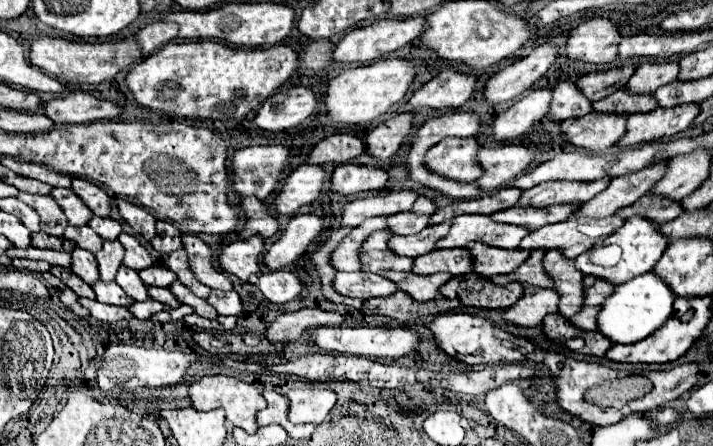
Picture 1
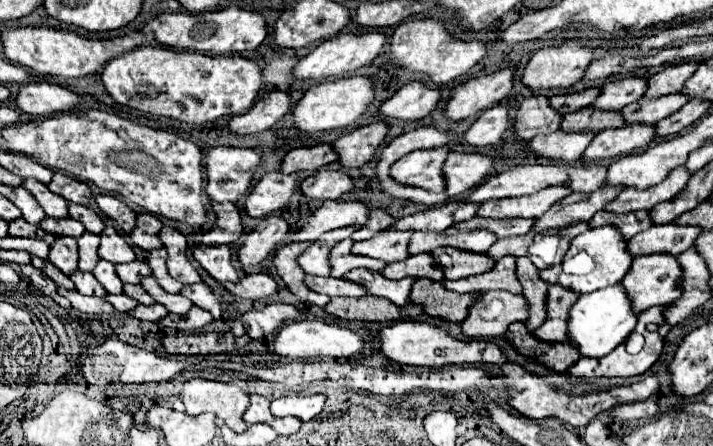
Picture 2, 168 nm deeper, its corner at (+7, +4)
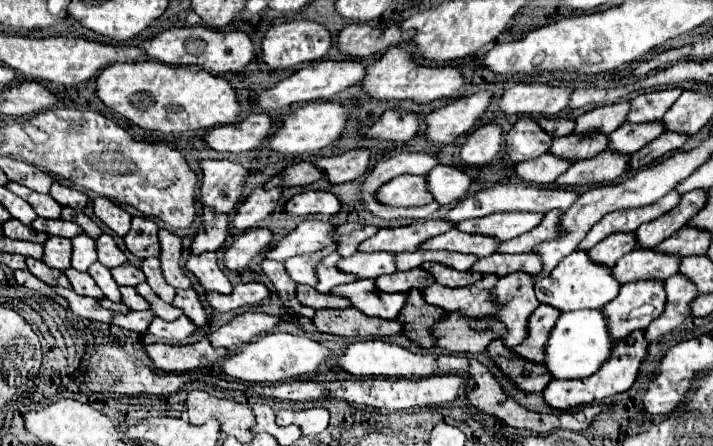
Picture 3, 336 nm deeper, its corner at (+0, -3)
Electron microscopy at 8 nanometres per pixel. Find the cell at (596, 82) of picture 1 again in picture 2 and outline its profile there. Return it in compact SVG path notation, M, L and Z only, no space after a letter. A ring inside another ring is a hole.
M588 87L584 91L576 91L576 93L554 95L554 97L550 97L550 105L564 115L568 111L578 111L578 109L582 109L586 105L592 105L594 97L598 97L600 91L602 91L602 87Z

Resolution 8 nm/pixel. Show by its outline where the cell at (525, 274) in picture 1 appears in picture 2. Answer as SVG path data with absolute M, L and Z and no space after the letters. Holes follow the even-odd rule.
M502 257L496 261L496 267L488 273L458 279L458 281L448 281L444 279L442 283L446 289L452 289L456 293L478 293L478 291L490 291L490 289L504 289L510 293L522 293L522 283L518 281L514 273L514 261L518 257Z

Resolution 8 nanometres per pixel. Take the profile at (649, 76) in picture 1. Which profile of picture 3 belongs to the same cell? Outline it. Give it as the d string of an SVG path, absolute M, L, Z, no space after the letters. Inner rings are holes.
M617 102L609 106L599 106L595 110L589 110L581 114L575 120L575 130L573 134L591 134L591 132L601 132L601 134L611 134L617 130L623 122L625 116L629 114L629 102Z

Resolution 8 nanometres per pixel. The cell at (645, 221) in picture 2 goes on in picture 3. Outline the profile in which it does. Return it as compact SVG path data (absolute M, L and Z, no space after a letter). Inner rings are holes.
M619 232L619 234L611 234L605 240L601 240L595 248L589 250L589 258L595 264L607 264L609 268L627 252L635 250L635 234L633 232Z

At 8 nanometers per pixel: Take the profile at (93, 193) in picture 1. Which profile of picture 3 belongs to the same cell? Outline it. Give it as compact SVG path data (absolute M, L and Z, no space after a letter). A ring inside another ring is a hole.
M53 182L51 190L49 190L49 196L53 196L61 206L69 206L73 210L83 210L87 206L87 202L89 202L89 196L85 192L63 186L59 182Z

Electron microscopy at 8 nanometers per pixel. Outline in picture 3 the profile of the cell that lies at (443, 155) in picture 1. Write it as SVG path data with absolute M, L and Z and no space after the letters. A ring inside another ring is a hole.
M403 174L393 178L389 184L383 184L377 190L377 200L385 206L423 206L433 202L431 192L427 190L425 176L411 176Z

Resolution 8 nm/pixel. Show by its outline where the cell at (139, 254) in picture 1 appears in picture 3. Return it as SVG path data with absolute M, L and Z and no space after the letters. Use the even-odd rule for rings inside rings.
M103 234L95 240L95 248L97 248L97 258L103 266L107 268L115 268L115 266L121 266L127 262L125 254L117 248L115 240L109 236L109 234Z

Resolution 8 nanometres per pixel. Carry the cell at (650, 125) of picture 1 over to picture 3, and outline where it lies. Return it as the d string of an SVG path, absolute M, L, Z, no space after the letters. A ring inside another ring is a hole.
M605 150L591 160L581 160L577 164L571 164L569 170L555 180L555 184L561 188L613 184L623 174L627 174L627 162L629 162L629 156L621 156L621 154Z

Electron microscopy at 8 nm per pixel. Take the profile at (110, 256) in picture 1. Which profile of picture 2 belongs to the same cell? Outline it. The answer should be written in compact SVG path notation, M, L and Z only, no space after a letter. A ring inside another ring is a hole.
M88 231L82 237L78 237L78 255L80 255L78 269L80 271L92 271L96 267L96 263L100 261L98 241L100 241L100 235L94 235Z

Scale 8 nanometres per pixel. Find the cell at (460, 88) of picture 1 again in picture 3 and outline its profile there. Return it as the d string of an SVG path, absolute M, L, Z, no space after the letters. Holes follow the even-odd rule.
M387 110L367 132L365 138L387 140L387 142L409 142L419 130L419 116L413 112Z

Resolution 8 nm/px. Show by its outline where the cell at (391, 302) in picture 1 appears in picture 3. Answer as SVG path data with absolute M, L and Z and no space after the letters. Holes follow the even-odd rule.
M345 308L345 310L317 310L313 316L313 324L319 332L343 336L343 338L365 338L383 336L381 324L385 320L381 318L369 318L357 308Z

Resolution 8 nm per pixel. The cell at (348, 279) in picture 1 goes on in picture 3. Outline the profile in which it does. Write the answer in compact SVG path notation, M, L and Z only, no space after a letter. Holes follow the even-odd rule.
M297 286L297 300L303 306L321 310L321 308L349 308L349 300L343 300L341 296L331 296L331 294L319 294L311 286Z

